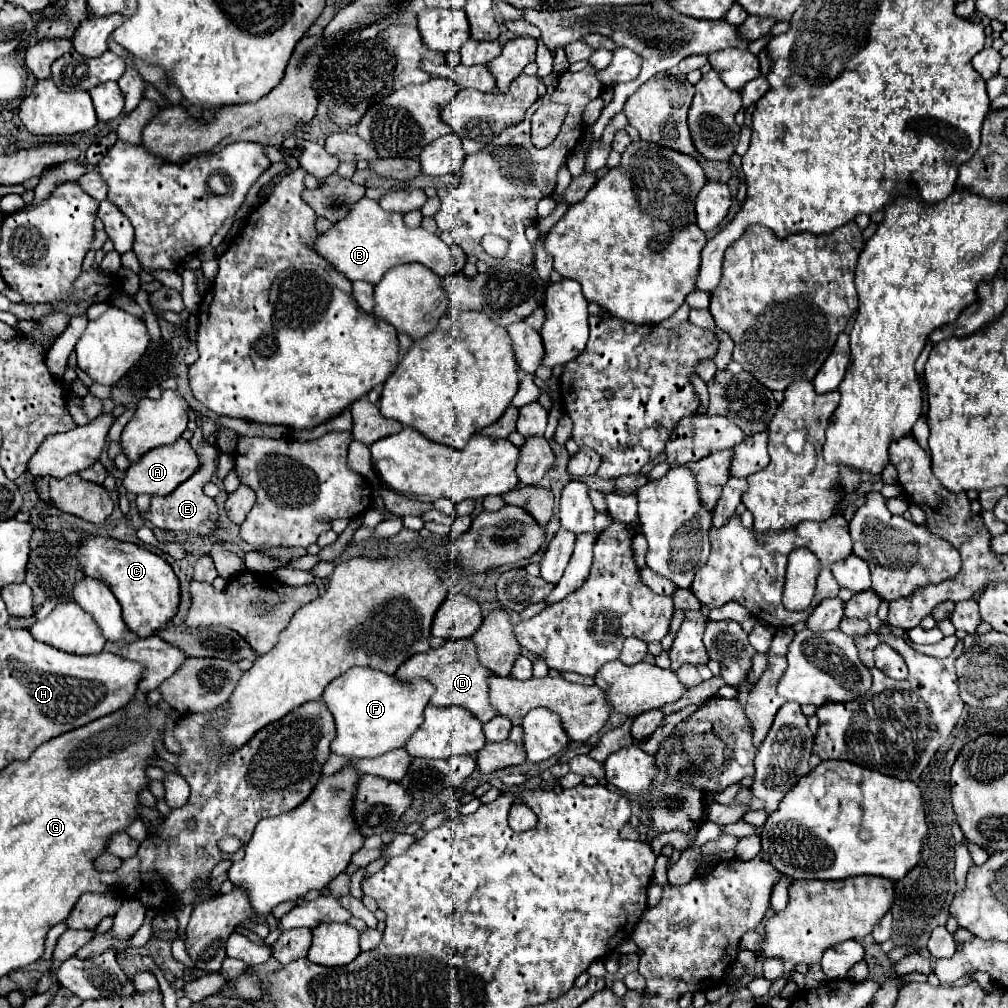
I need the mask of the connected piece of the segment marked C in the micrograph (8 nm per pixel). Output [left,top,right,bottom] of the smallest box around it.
[77,536,179,638]

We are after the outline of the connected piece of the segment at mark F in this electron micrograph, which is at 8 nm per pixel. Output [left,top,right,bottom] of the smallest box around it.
[321,666,435,760]

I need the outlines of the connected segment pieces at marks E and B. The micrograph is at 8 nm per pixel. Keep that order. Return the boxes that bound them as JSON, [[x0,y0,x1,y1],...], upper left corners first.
[[143,427,219,538],[315,196,467,284]]

